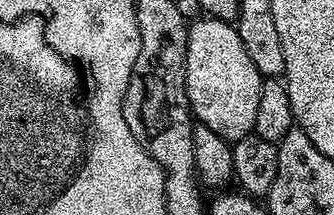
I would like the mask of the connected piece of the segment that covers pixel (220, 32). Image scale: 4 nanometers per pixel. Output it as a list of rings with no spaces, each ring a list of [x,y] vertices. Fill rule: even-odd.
[[[203,18],[189,25],[186,34],[186,97],[197,123],[208,126],[208,130],[216,130],[220,138],[231,142],[251,135],[256,122],[256,106],[260,106],[263,79],[256,66],[252,66],[252,58],[248,58],[248,50],[244,50],[244,42],[240,42],[238,29],[231,21]]]

